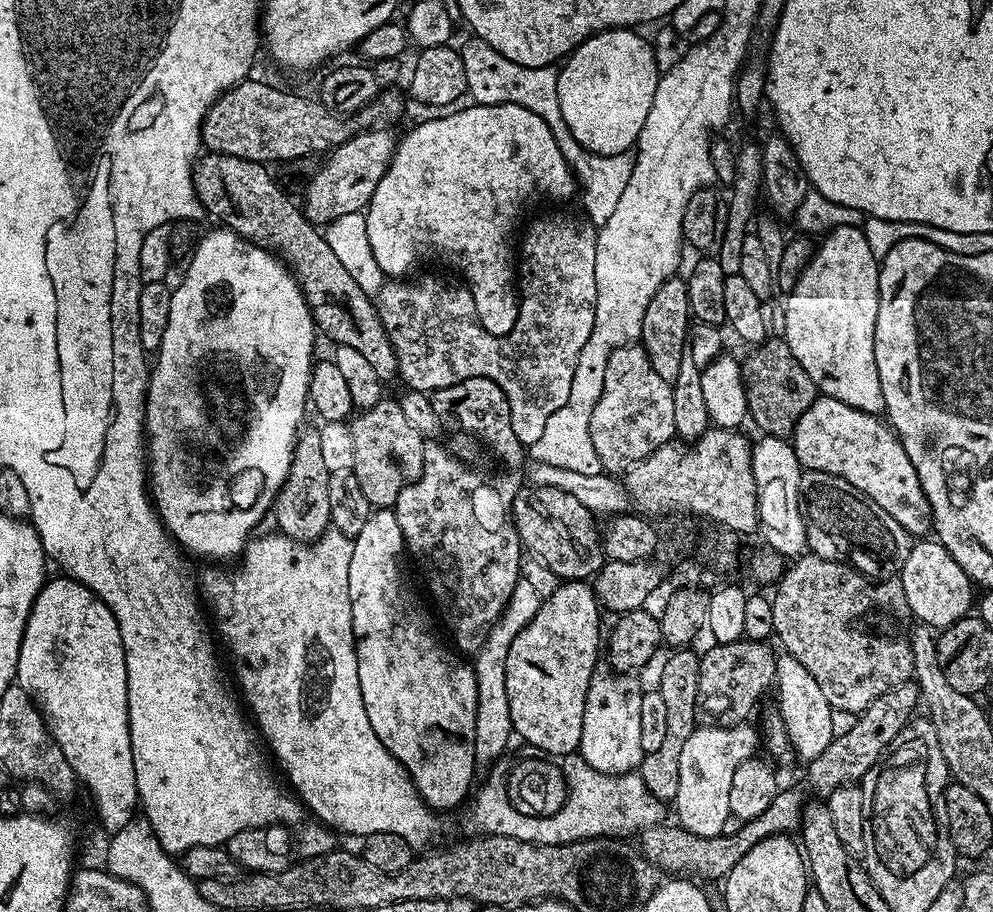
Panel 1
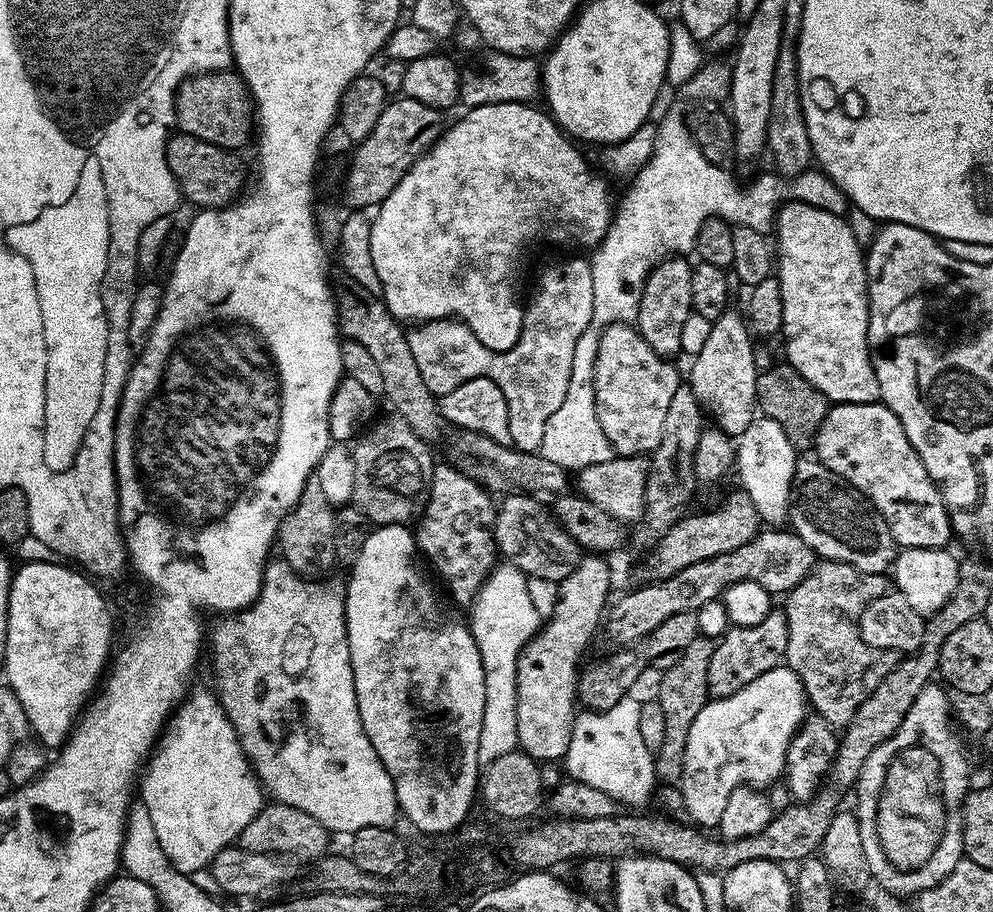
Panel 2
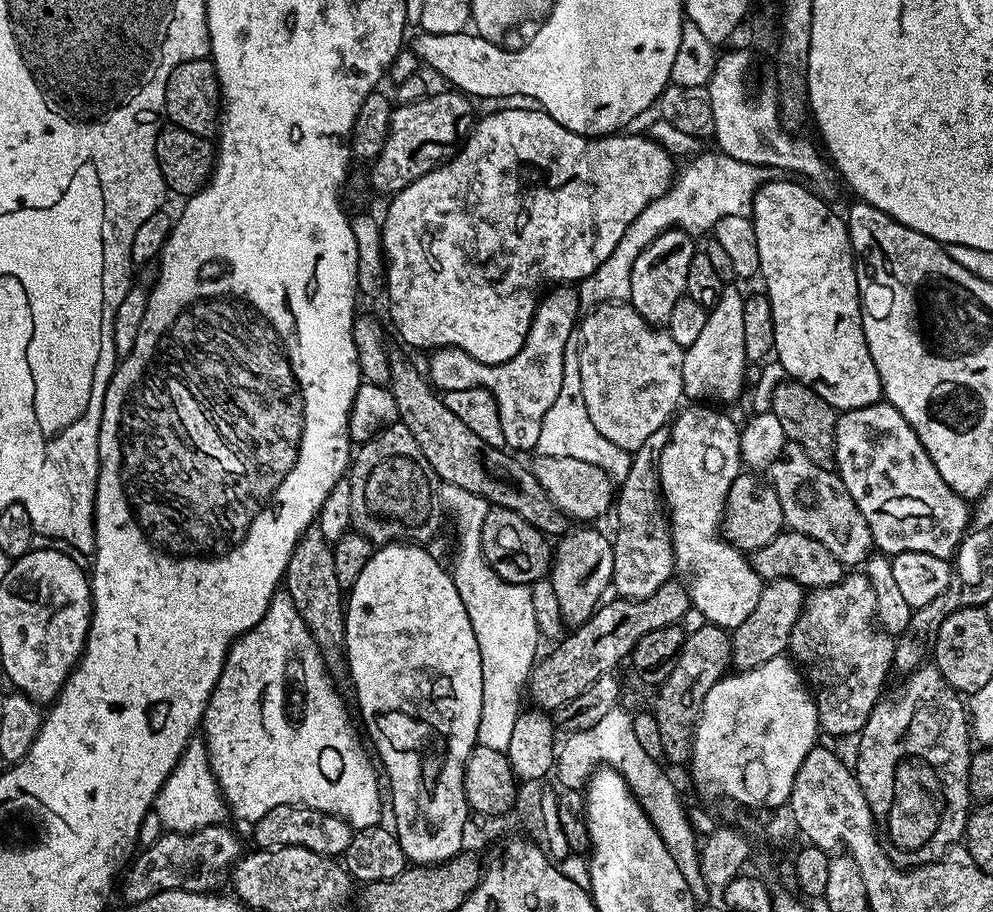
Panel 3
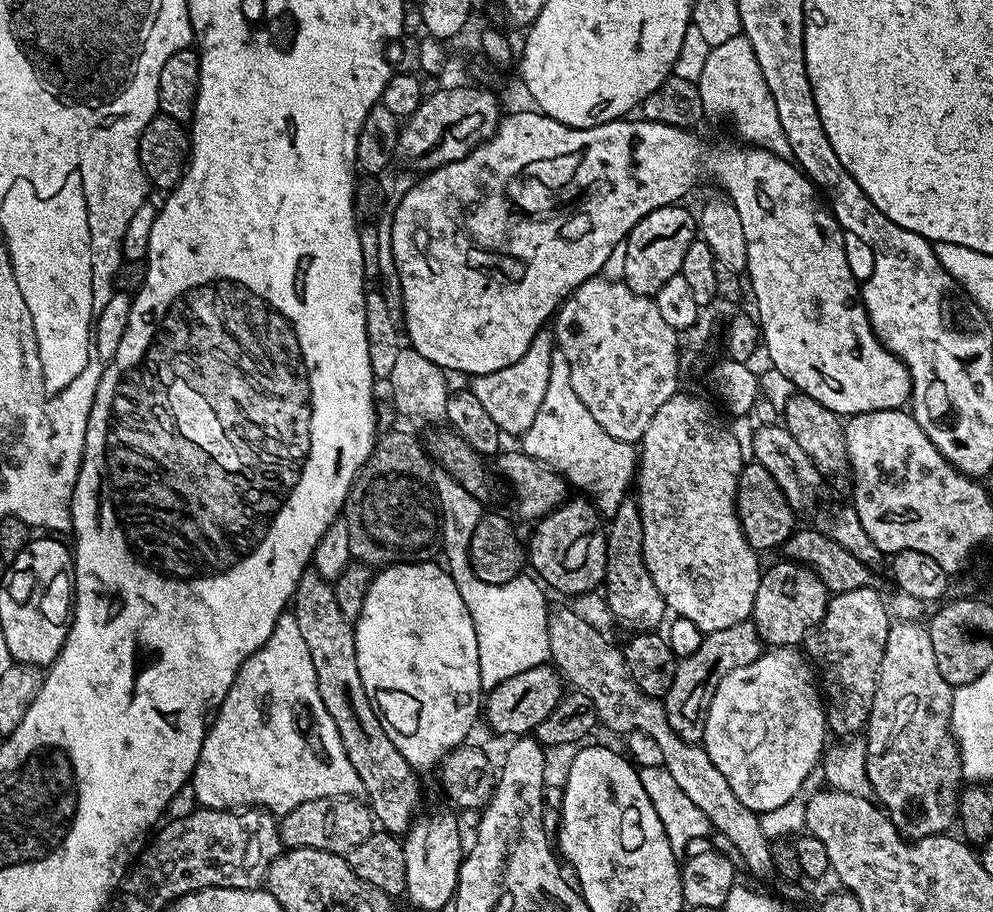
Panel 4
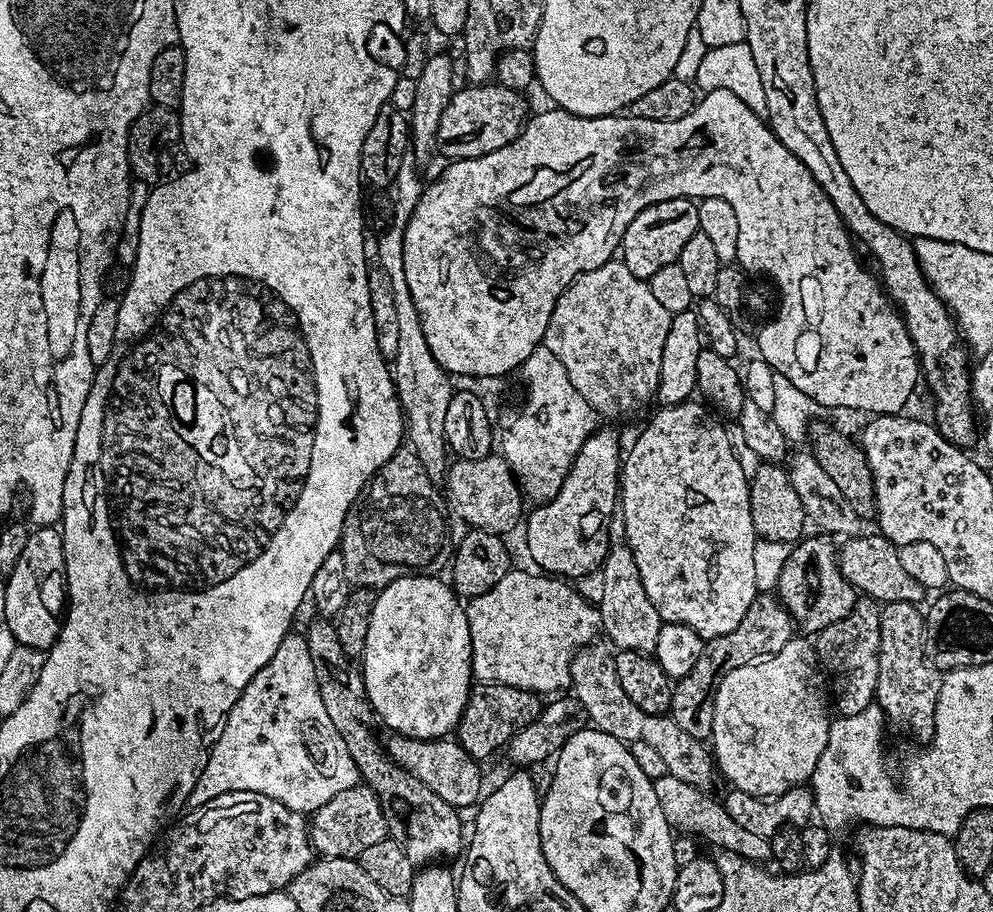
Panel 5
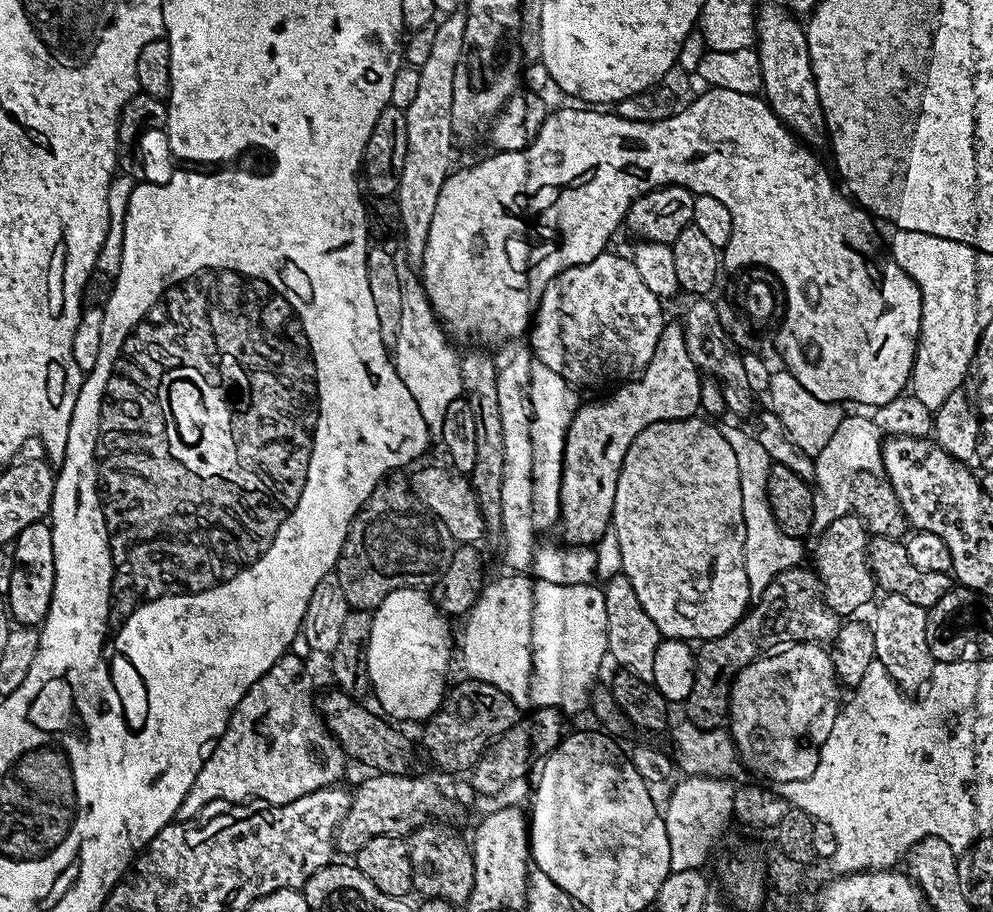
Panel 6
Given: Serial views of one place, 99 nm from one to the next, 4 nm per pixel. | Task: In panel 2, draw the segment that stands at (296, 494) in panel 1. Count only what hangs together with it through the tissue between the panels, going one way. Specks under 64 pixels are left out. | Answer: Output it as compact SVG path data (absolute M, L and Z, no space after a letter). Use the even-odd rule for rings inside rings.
M315 478L306 482L300 495L300 501L291 512L280 521L278 533L278 548L281 548L282 558L305 578L316 578L328 574L332 563L337 563L336 541L338 539L338 512L326 498L322 486Z

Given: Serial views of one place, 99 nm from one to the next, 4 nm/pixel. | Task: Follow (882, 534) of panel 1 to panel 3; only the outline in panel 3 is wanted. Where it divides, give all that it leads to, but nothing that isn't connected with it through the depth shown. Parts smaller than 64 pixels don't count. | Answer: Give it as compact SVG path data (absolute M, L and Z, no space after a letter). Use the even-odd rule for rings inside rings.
M788 442L773 461L770 473L772 489L778 494L778 502L782 502L784 523L791 531L806 534L814 538L814 542L822 542L822 546L845 566L863 565L874 548L870 526L832 468L818 466L806 458L797 444Z

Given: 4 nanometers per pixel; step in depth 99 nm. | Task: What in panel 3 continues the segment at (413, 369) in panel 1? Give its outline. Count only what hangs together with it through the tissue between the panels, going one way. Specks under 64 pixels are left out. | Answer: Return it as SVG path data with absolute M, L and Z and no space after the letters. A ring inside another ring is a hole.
M556 286L547 295L537 303L526 342L522 350L514 354L514 358L501 364L483 364L470 358L466 350L437 348L429 355L432 357L426 367L427 379L441 393L471 388L486 389L496 403L498 418L502 418L505 445L517 453L531 453L535 449L538 433L542 430L542 417L546 410L550 410L550 406L554 406L558 390L562 390L564 355L571 341L568 339L571 336L573 339L581 315L582 297L575 287Z

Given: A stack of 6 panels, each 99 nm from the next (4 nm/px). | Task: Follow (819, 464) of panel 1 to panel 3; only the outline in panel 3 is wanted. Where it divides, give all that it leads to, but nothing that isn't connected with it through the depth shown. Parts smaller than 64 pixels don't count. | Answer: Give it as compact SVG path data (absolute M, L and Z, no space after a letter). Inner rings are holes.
M877 402L865 408L850 408L836 417L836 444L834 471L846 486L850 498L862 510L870 526L872 543L881 553L889 557L903 552L934 554L934 558L951 561L956 554L960 539L968 531L970 508L960 496L938 474L938 470L926 454L922 442L892 404Z

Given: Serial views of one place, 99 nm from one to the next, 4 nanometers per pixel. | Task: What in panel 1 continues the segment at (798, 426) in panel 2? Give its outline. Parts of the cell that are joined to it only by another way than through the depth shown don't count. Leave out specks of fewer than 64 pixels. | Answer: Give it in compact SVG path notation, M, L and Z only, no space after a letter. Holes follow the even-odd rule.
M768 338L751 349L752 357L746 362L743 373L744 385L748 391L748 415L751 423L761 428L760 432L770 436L791 437L798 418L810 410L818 389L815 382L802 370L802 362L790 354L790 346L782 338Z

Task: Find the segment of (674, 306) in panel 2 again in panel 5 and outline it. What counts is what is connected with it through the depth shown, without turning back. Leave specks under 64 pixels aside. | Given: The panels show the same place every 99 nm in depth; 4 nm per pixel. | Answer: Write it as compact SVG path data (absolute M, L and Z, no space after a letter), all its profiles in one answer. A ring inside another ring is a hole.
M670 196L657 199L642 214L630 222L624 231L624 242L622 245L622 263L639 280L647 280L662 266L670 266L679 261L682 254L682 246L690 242L690 238L695 232L699 232L700 223L698 222L698 210L696 204L691 199L683 196ZM624 252L624 256L623 256Z

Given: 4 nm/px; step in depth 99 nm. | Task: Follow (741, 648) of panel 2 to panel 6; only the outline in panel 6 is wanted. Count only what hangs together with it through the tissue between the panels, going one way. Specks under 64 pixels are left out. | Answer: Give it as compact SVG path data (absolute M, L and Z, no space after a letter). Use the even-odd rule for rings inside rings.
M854 514L834 520L824 533L815 537L816 564L814 571L820 583L824 585L824 600L841 618L852 618L859 608L873 603L877 595L876 580L868 565L868 542L870 533Z

